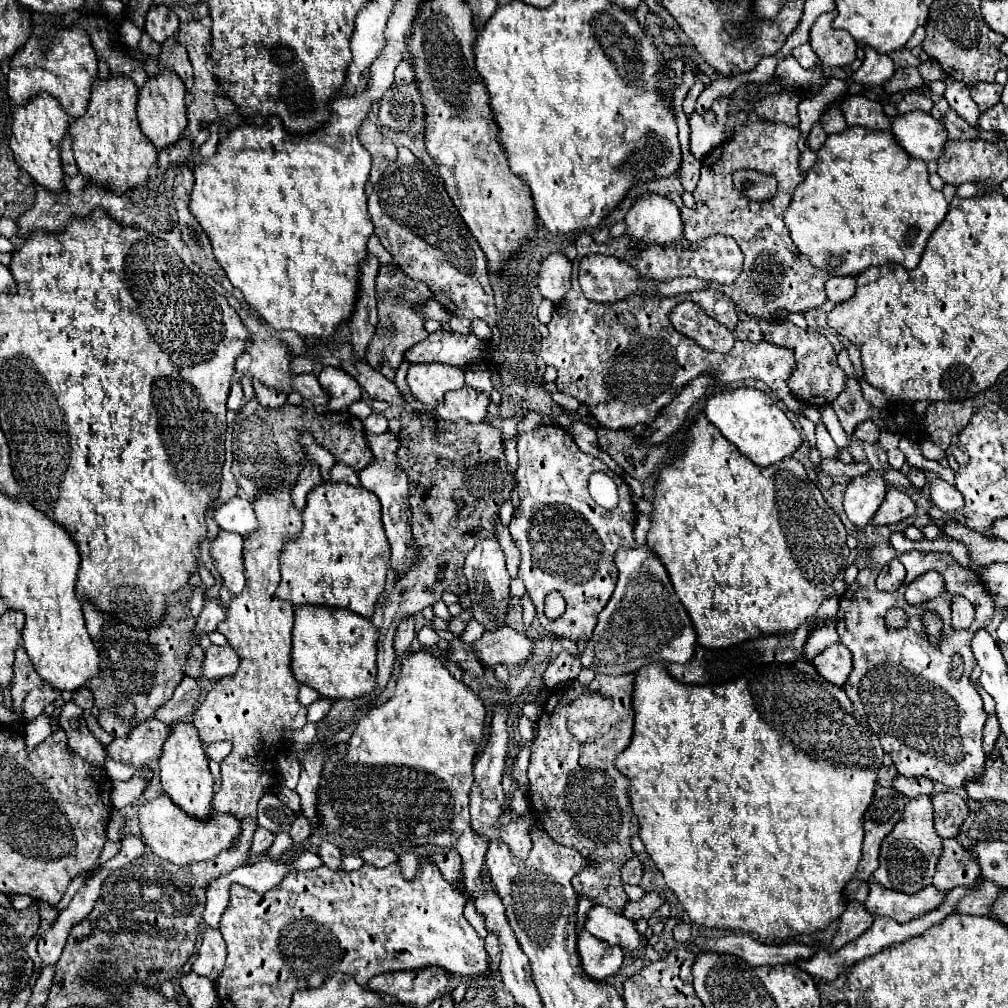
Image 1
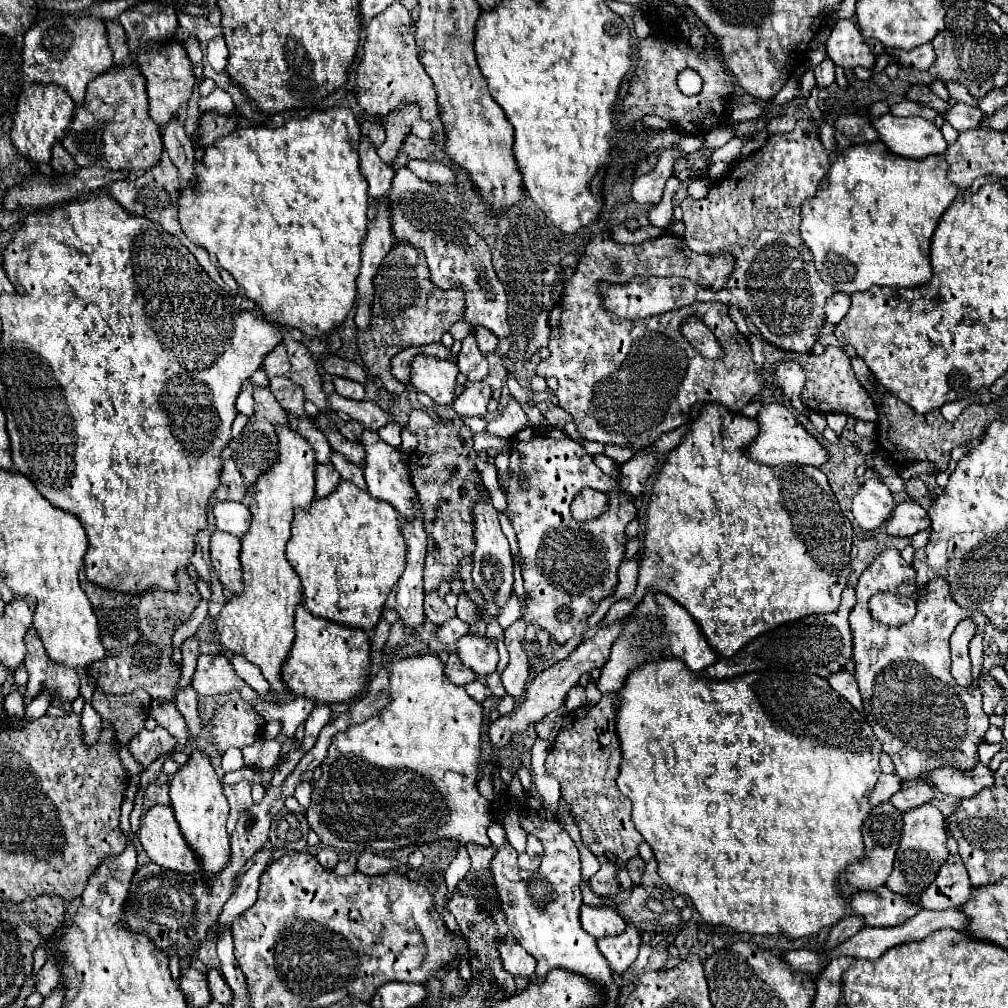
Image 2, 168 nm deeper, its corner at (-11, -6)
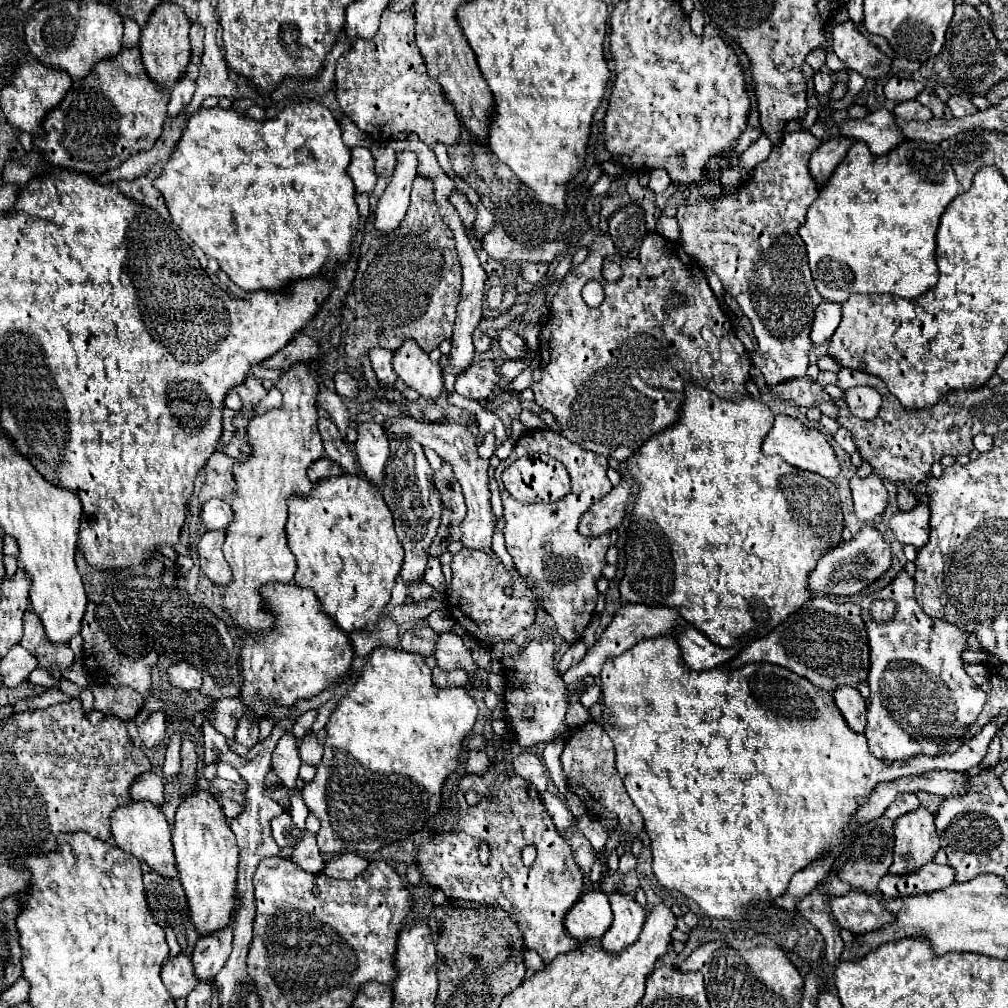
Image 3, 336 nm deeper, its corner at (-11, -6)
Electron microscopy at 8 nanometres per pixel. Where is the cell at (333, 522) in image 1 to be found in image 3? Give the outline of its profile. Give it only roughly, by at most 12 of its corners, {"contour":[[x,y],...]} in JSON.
{"contour":[[363,476],[291,498],[295,582],[371,628],[403,564]]}

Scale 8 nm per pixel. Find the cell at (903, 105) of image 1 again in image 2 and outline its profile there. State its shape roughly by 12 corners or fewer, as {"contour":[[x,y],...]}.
{"contour":[[903,100],[893,104],[895,116],[921,116],[929,122],[937,118],[933,108]]}

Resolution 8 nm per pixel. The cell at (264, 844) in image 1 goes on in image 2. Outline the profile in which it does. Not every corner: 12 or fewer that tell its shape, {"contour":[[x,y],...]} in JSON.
{"contour":[[267,842],[235,878],[235,888],[219,914],[215,934],[251,908],[259,876],[271,860]]}

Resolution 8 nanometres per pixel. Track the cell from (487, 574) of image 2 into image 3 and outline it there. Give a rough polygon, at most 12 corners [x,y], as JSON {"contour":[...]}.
{"contour":[[385,416],[383,430],[411,436],[453,466],[463,488],[465,548],[493,552],[495,512],[475,440],[461,424]]}

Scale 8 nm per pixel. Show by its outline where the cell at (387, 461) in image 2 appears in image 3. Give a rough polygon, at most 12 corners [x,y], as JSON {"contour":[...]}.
{"contour":[[377,422],[357,426],[355,454],[365,478],[383,486],[391,452]]}

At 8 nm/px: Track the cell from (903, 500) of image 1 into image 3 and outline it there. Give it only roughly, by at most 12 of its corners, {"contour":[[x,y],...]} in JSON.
{"contour":[[929,506],[897,510],[891,530],[917,550],[929,540]]}

